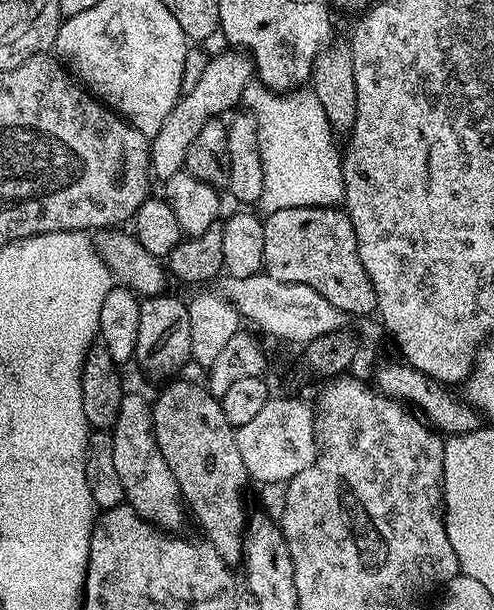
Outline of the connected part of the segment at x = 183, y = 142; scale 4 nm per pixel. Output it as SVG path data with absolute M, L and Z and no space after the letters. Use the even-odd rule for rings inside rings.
M225 49L214 55L202 67L194 88L187 90L178 100L172 113L160 127L160 133L152 137L150 145L150 169L155 180L165 181L186 166L188 148L200 134L200 129L208 125L208 121L233 112L243 102L246 90L251 87L255 78L254 61L241 49ZM236 106L236 107L234 107ZM225 111L228 111L227 113Z

